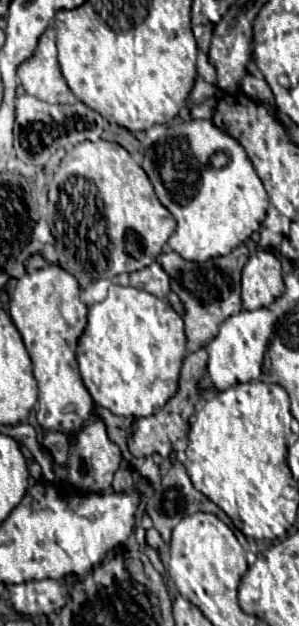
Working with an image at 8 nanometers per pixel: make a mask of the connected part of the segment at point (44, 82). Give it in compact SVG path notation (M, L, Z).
M47 28L43 32L35 54L19 66L17 76L25 92L43 102L49 102L49 104L75 104L77 102L57 62L55 28Z

